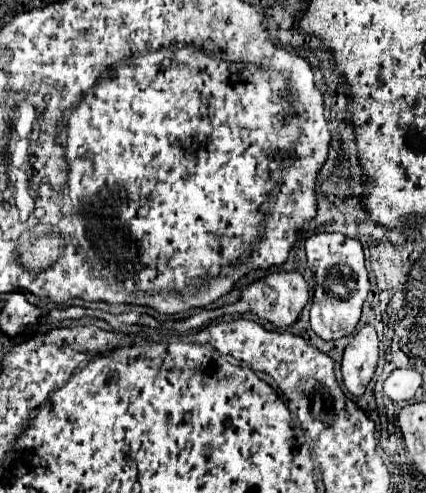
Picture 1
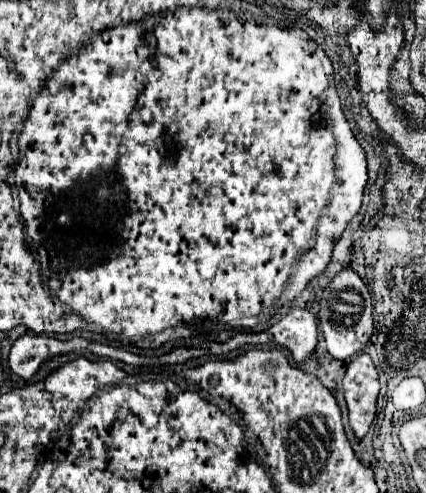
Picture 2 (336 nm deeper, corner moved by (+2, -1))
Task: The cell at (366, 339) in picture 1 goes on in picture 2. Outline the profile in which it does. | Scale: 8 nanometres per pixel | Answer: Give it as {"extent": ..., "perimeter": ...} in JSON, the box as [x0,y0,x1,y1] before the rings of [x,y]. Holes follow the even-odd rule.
{"extent":[343,353,379,439],"perimeter":[[[367,353],[351,361],[343,379],[345,401],[349,409],[349,425],[357,439],[363,439],[375,419],[375,401],[379,395],[379,375]]]}

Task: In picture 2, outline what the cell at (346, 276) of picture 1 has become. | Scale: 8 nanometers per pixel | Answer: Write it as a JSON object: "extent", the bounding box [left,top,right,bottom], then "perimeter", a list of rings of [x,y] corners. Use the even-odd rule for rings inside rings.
{"extent":[319,269,373,361],"perimeter":[[[343,269],[323,291],[321,309],[319,309],[319,325],[325,335],[327,351],[335,359],[345,361],[363,351],[363,347],[373,335],[373,315],[371,313],[373,313],[373,303],[371,303],[367,285],[361,281],[361,277],[355,271]]]}

